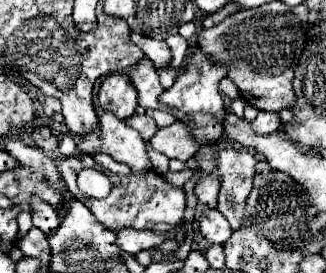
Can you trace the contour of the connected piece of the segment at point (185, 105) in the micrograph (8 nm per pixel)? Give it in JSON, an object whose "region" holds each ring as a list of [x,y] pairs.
{"region":[[[199,48],[193,50],[185,74],[177,76],[175,84],[161,94],[161,104],[169,108],[177,108],[183,112],[189,120],[193,120],[193,126],[189,126],[189,134],[195,140],[195,144],[215,144],[223,134],[223,116],[225,116],[225,104],[223,96],[219,94],[219,80],[225,76],[225,66],[215,66],[209,56],[205,56]]]}

